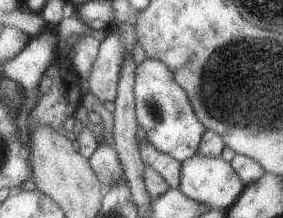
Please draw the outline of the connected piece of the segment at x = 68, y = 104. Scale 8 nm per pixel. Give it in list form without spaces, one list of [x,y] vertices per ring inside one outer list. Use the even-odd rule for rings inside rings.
[[[57,41],[57,47],[55,47],[55,59],[51,61],[51,65],[47,65],[47,69],[43,71],[43,75],[37,83],[39,97],[37,97],[35,107],[29,111],[27,120],[35,121],[35,123],[45,127],[51,127],[53,131],[61,133],[63,132],[63,127],[61,127],[63,121],[67,117],[73,116],[75,109],[80,105],[82,94],[79,85],[77,85],[79,77],[73,71],[73,63],[71,63],[71,59],[67,59],[67,56],[60,55],[58,43],[59,41]]]

